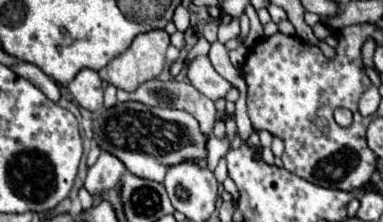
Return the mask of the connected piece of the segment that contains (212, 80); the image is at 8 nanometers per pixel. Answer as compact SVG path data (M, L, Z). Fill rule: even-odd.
M197 57L187 67L187 75L189 75L191 85L213 101L219 97L225 97L227 91L231 89L231 85L213 69L213 65L207 57Z

